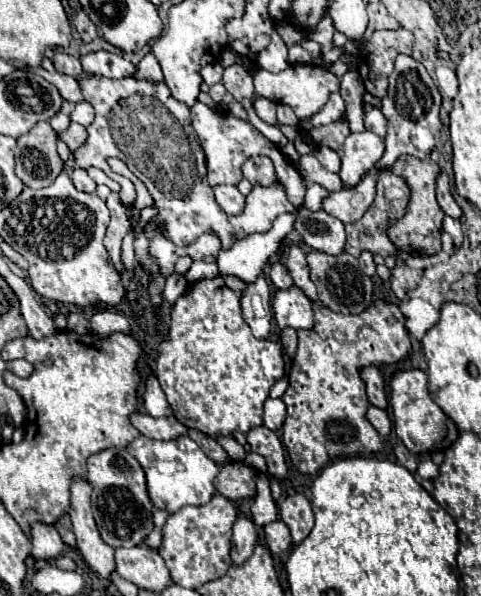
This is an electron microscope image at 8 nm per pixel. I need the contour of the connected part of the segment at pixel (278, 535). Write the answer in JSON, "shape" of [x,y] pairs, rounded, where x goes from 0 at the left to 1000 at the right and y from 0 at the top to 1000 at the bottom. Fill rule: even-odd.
{"shape":[[[570,874],[561,881],[549,884],[549,908],[557,914],[557,921],[578,931],[578,928],[590,928],[603,914],[607,914],[607,904],[603,904],[603,888],[590,874]]]}

